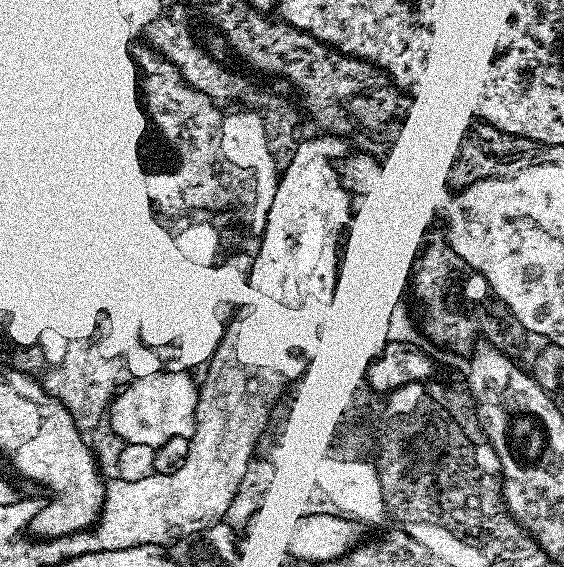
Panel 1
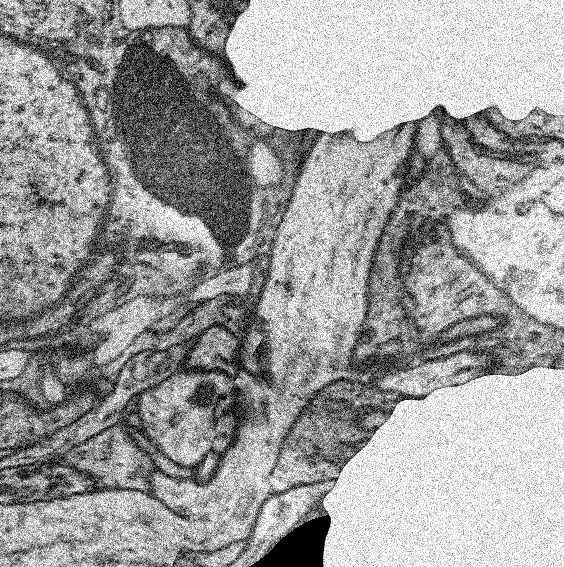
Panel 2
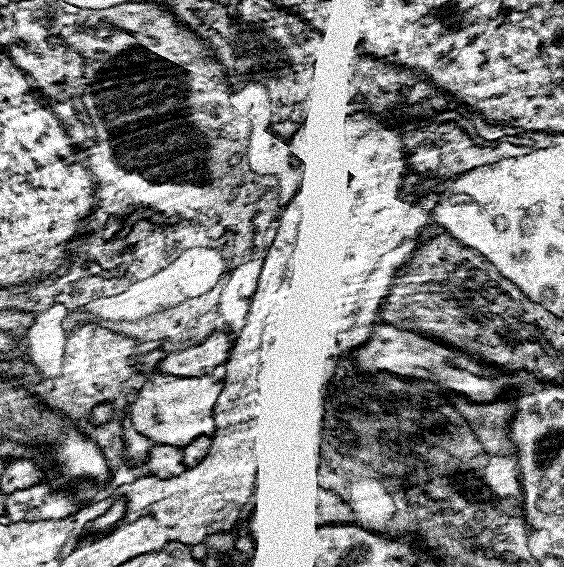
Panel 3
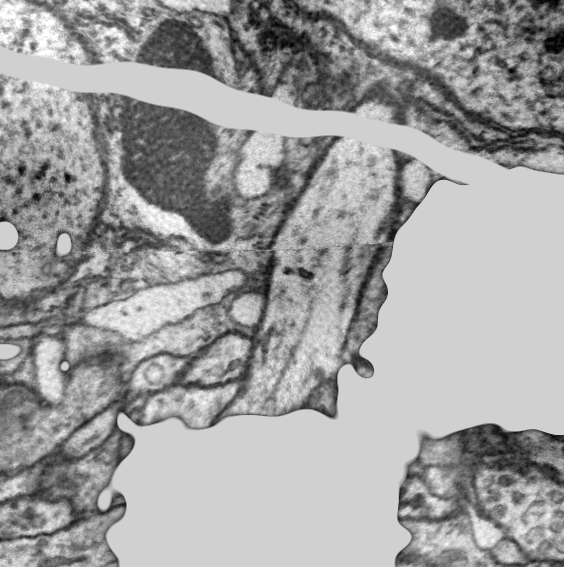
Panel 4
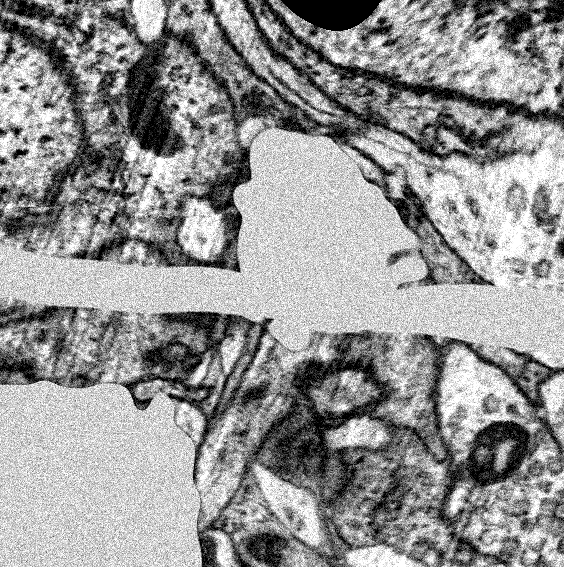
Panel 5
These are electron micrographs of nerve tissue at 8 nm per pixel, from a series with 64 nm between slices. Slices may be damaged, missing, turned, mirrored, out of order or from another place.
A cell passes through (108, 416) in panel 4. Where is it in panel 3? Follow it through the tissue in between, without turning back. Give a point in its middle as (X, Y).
(101, 414)

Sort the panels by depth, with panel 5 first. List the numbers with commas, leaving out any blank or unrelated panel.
5, 1, 3, 4, 2

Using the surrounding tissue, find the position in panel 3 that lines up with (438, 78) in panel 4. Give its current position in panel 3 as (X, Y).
(445, 74)

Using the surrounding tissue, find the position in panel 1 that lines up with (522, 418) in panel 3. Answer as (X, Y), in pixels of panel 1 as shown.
(490, 409)

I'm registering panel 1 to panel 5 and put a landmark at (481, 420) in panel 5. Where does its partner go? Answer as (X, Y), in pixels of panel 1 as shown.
(503, 403)

